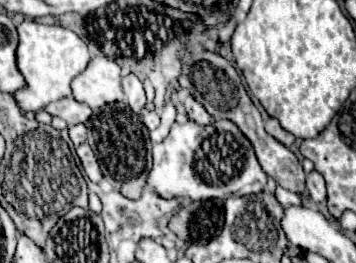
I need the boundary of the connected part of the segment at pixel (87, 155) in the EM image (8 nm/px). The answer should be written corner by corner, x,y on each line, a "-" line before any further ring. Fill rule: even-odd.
84,142
84,144
80,144
80,146
76,148
76,152
78,152
80,160
82,160
82,166
84,166
84,170
86,170
88,178
90,178
92,182
100,182
102,172
100,172
100,166
98,166
98,160
96,160
96,156
94,156
92,148

